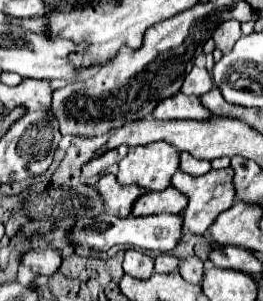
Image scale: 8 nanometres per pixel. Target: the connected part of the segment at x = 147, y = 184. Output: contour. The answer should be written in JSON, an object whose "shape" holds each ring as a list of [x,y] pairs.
{"shape":[[[145,144],[129,148],[127,156],[119,162],[117,180],[121,186],[137,184],[145,192],[163,190],[169,186],[171,176],[179,168],[179,152],[169,144]]]}

